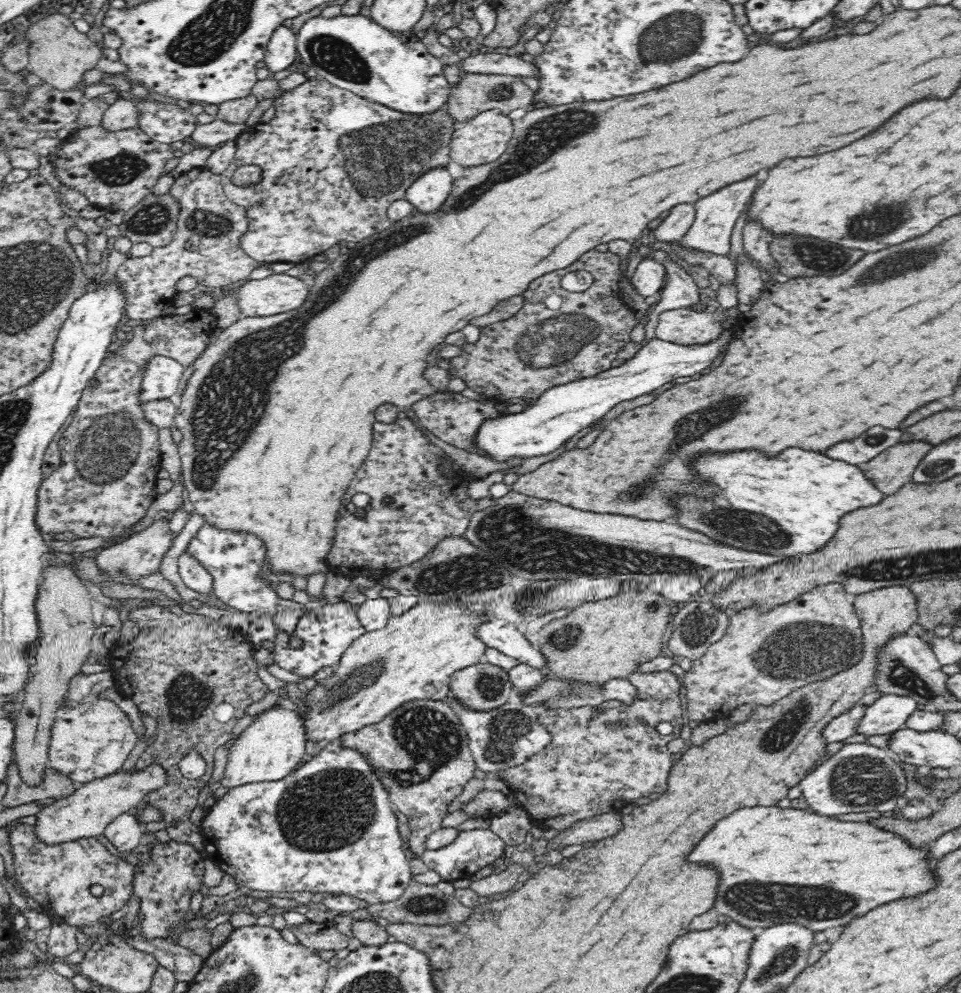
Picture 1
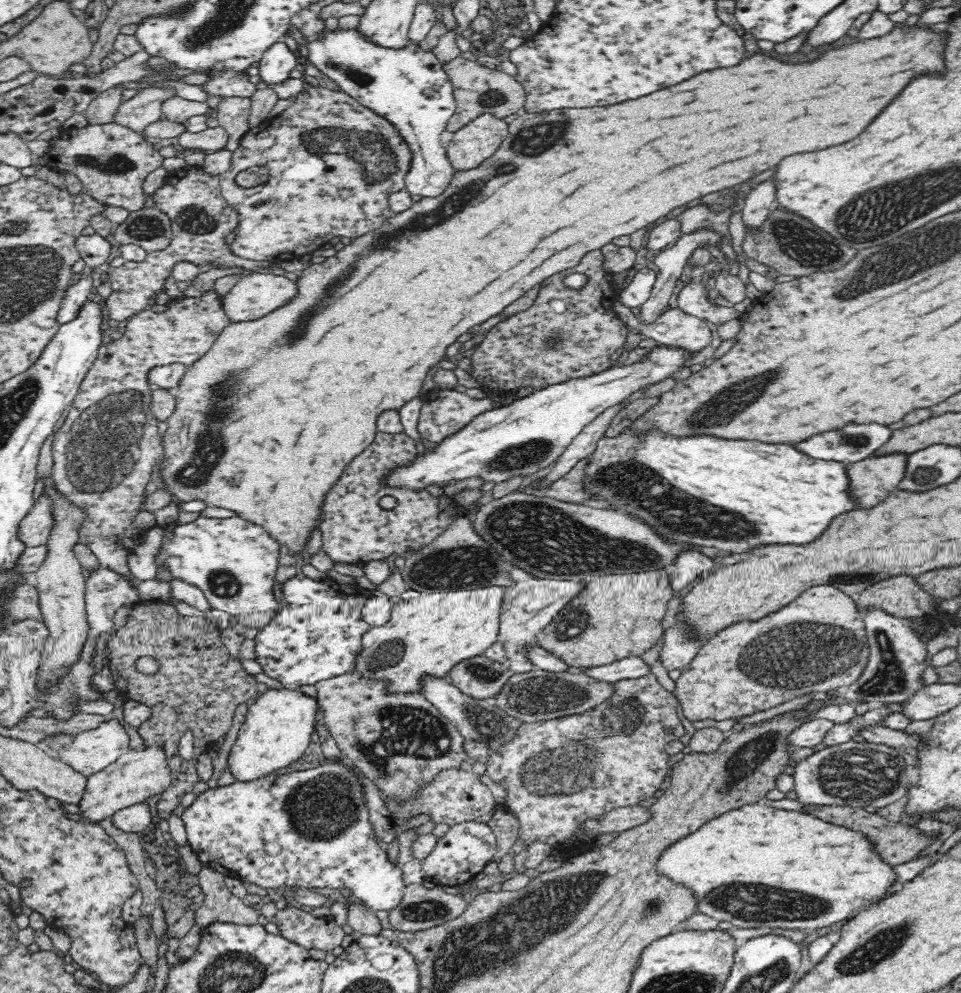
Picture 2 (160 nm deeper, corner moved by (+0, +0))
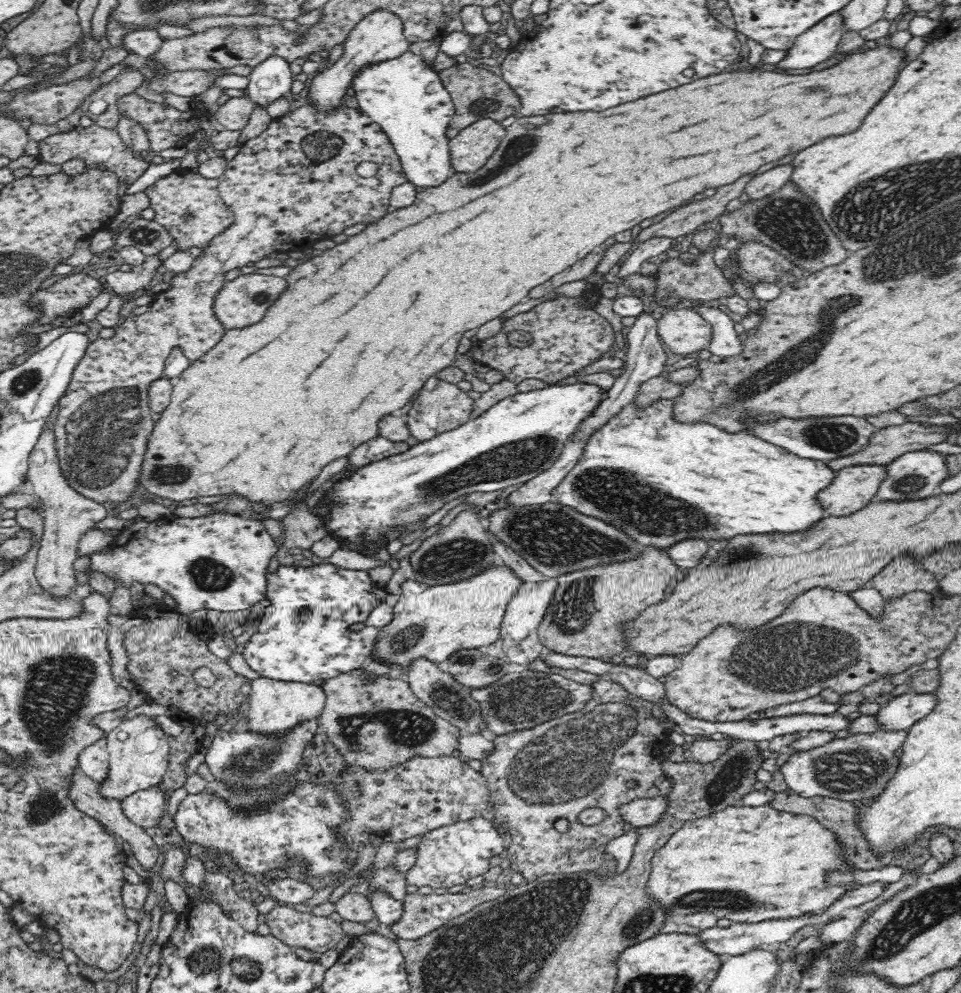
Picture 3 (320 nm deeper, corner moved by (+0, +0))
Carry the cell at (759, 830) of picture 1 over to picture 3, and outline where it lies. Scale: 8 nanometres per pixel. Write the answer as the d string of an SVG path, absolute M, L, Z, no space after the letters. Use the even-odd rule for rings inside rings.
M733 804L700 816L694 822L687 821L668 842L658 848L652 860L652 874L648 880L648 892L662 908L668 908L670 916L684 916L694 912L712 912L717 918L728 918L732 922L762 922L790 916L802 916L808 912L822 912L834 900L842 897L853 888L827 888L826 870L850 869L838 856L838 840L810 816L764 806L742 806Z

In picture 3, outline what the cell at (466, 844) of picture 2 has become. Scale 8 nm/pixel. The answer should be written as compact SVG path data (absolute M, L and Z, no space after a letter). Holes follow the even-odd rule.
M474 817L458 824L436 828L422 835L414 848L416 863L406 872L407 885L418 888L428 886L432 889L449 889L464 885L470 878L484 875L492 867L493 860L505 851L507 838L500 835L494 821Z

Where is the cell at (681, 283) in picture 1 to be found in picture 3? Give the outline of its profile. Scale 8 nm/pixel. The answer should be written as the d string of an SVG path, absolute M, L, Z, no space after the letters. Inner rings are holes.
M694 303L694 309L710 323L713 335L707 347L712 355L722 357L724 360L730 356L737 356L744 352L744 342L738 338L735 322L729 313L721 308L705 307L705 303Z

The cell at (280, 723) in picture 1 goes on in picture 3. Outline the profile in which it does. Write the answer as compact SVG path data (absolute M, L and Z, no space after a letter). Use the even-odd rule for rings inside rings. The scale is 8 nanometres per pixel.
M260 676L251 680L249 702L250 709L243 726L254 732L267 732L267 734L280 734L312 716L320 716L326 702L326 693L322 687L312 682L290 682L274 680Z

